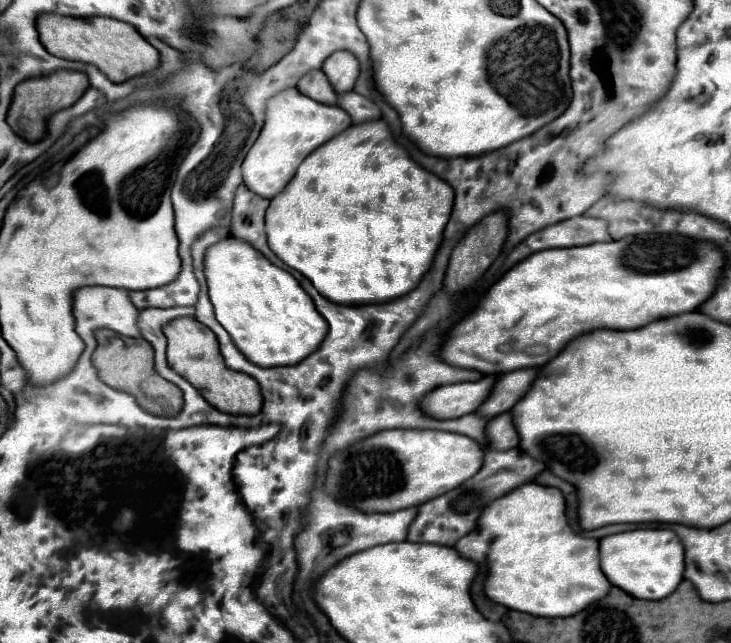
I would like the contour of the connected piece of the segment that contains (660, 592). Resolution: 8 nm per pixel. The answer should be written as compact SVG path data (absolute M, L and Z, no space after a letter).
M643 528L611 534L599 540L599 554L601 570L607 576L607 580L613 586L623 588L627 594L641 600L661 600L669 596L683 580L685 550L679 536L673 530Z

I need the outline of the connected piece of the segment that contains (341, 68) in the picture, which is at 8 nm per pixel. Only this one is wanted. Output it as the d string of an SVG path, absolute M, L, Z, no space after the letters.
M333 52L321 68L335 92L349 92L359 76L359 62L351 52Z

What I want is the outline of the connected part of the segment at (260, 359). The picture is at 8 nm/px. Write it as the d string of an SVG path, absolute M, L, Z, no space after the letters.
M227 236L207 250L205 276L217 320L257 366L293 366L315 352L329 330L299 282L241 238Z

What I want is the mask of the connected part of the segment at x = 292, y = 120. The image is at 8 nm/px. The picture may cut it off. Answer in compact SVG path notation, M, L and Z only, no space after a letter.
M287 88L283 92L277 92L275 96L269 98L261 134L241 164L245 186L263 198L277 196L295 176L299 164L315 148L319 148L321 144L331 140L331 136L337 136L349 126L351 118L339 106L327 106L315 102L309 96L303 96L297 88Z

